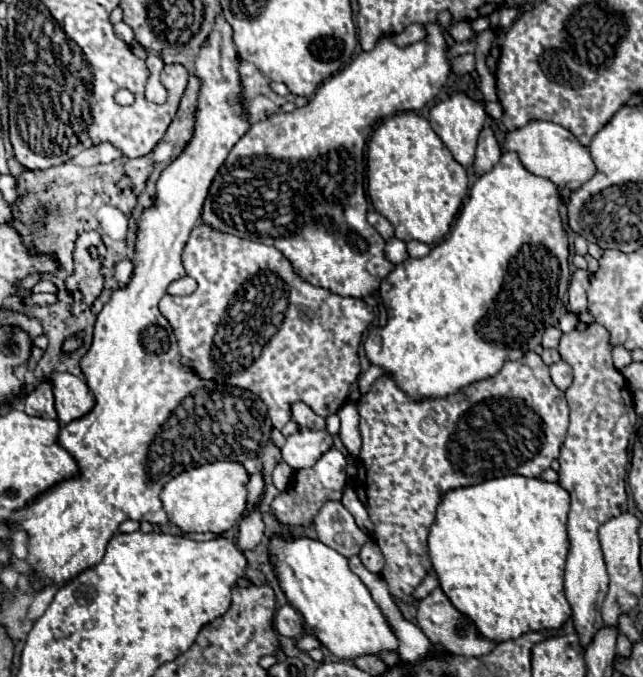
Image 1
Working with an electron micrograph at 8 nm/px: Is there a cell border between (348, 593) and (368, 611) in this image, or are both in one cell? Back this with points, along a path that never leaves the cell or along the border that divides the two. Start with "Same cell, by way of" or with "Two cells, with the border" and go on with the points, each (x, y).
Same cell, by way of (356, 610)

